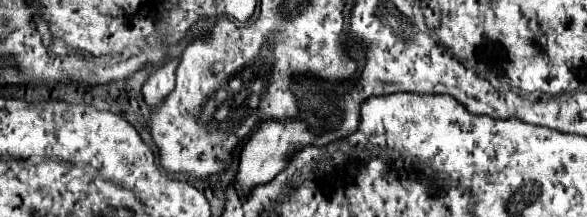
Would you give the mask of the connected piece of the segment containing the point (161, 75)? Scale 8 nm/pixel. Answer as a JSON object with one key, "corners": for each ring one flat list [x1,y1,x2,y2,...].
{"corners":[[167,60,163,66,153,70,143,84,143,96,149,106,159,106,159,102,175,88,175,70,179,60]]}

